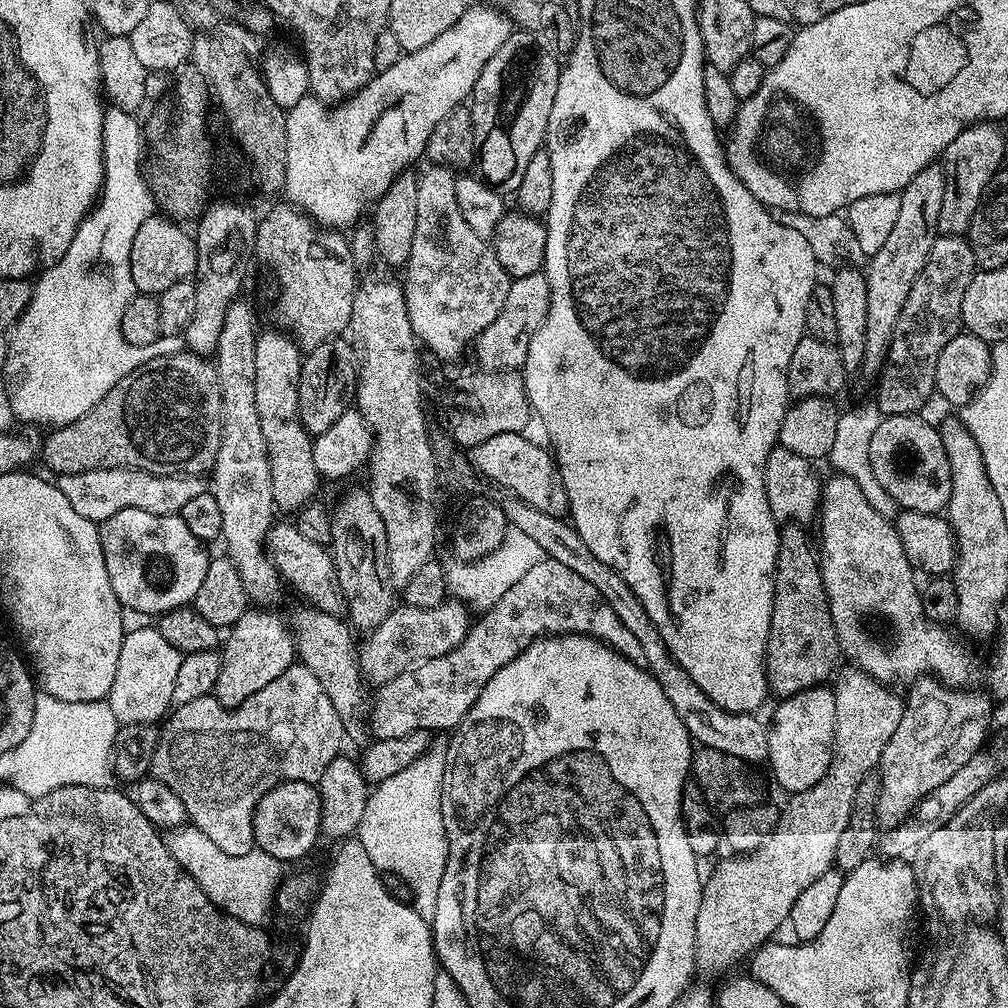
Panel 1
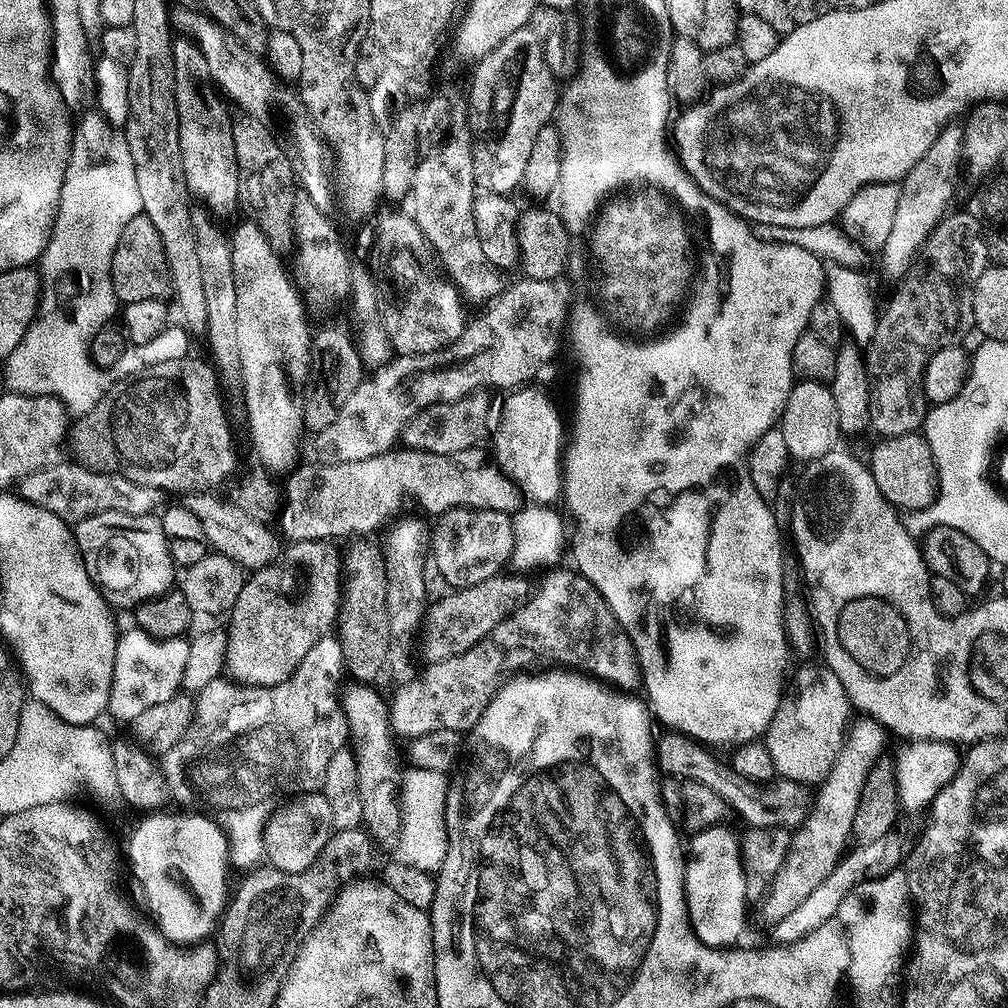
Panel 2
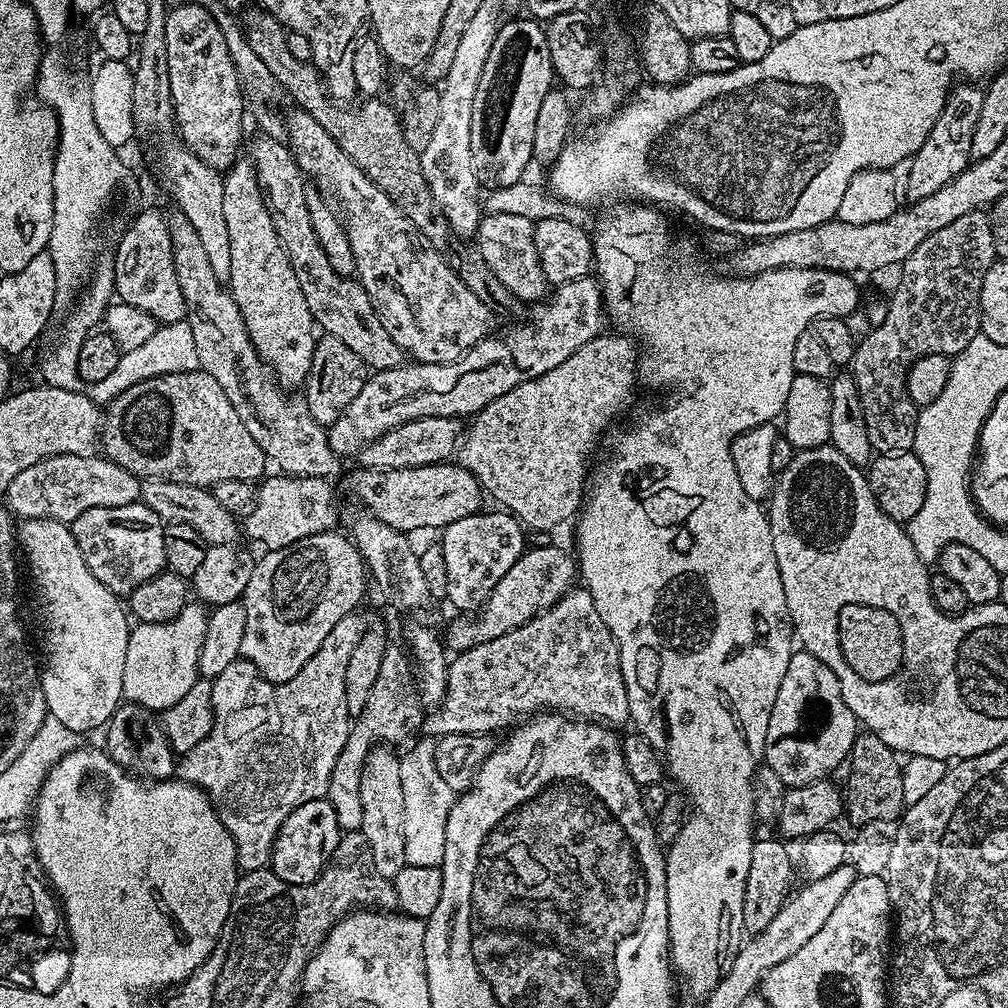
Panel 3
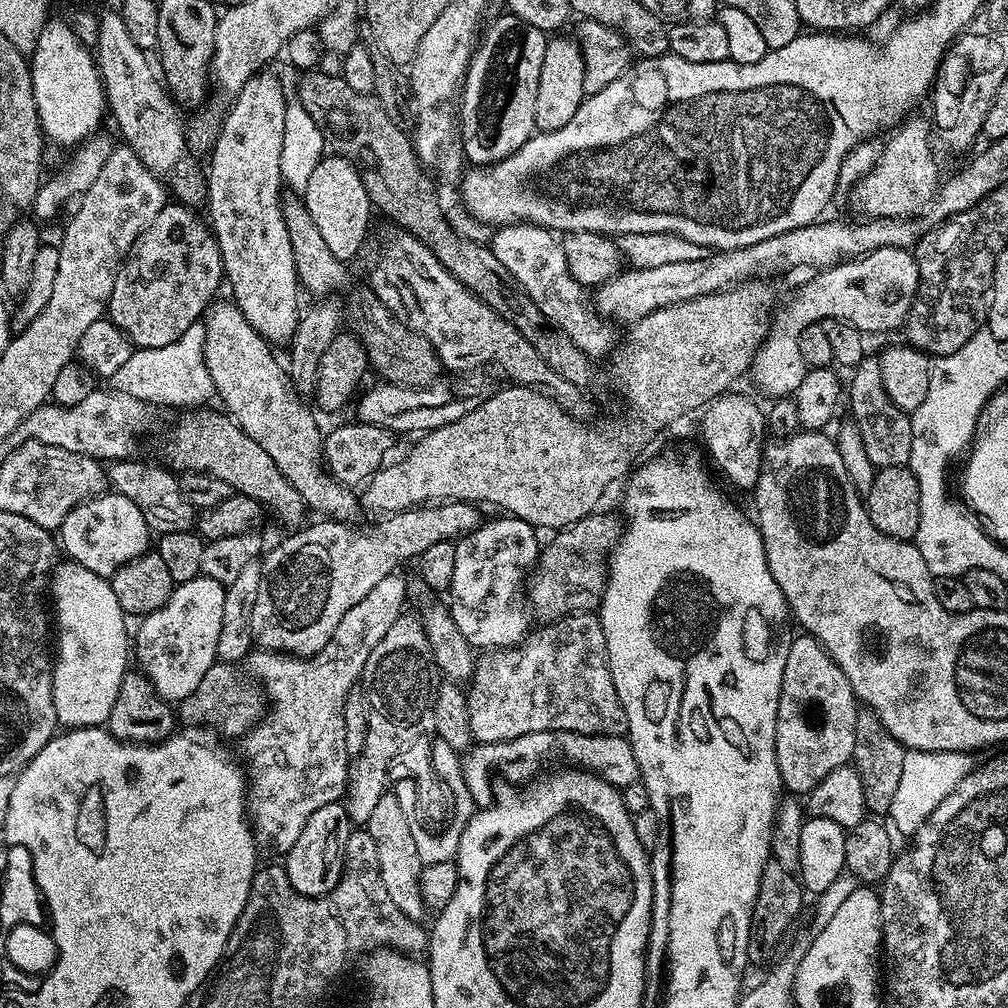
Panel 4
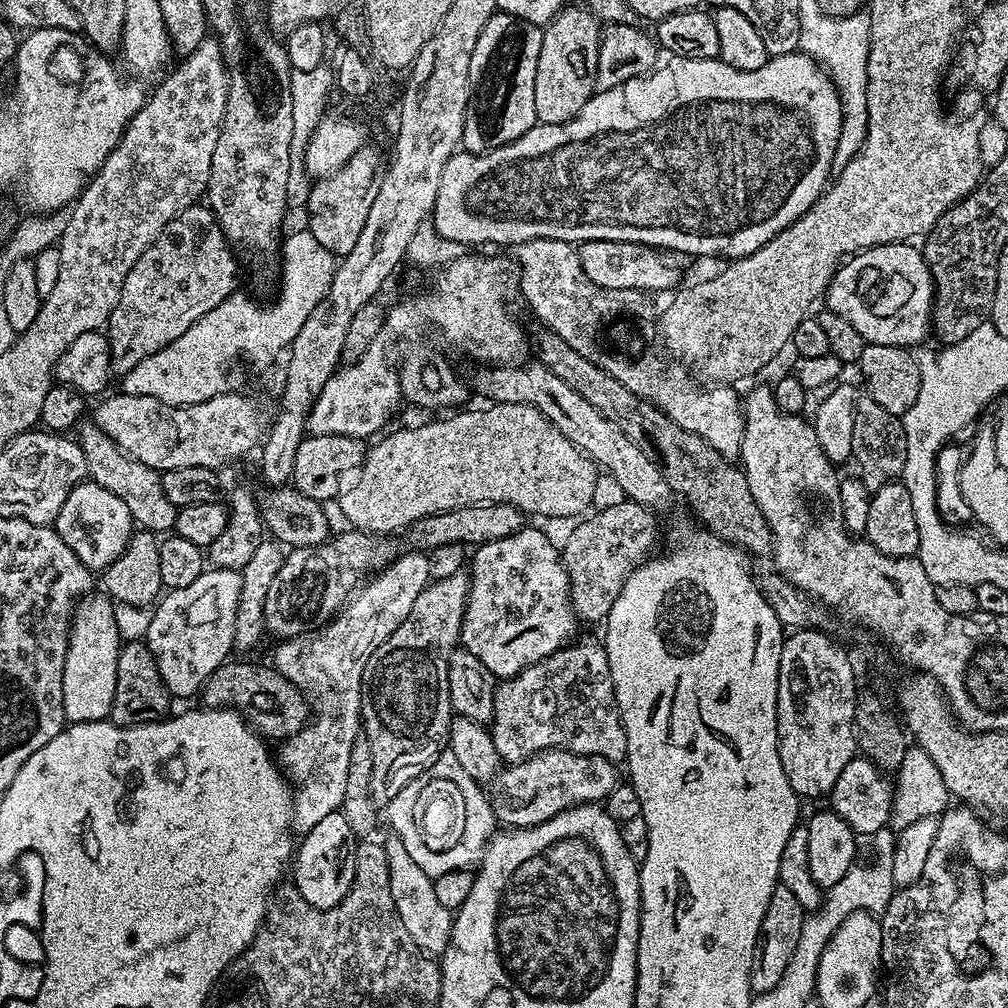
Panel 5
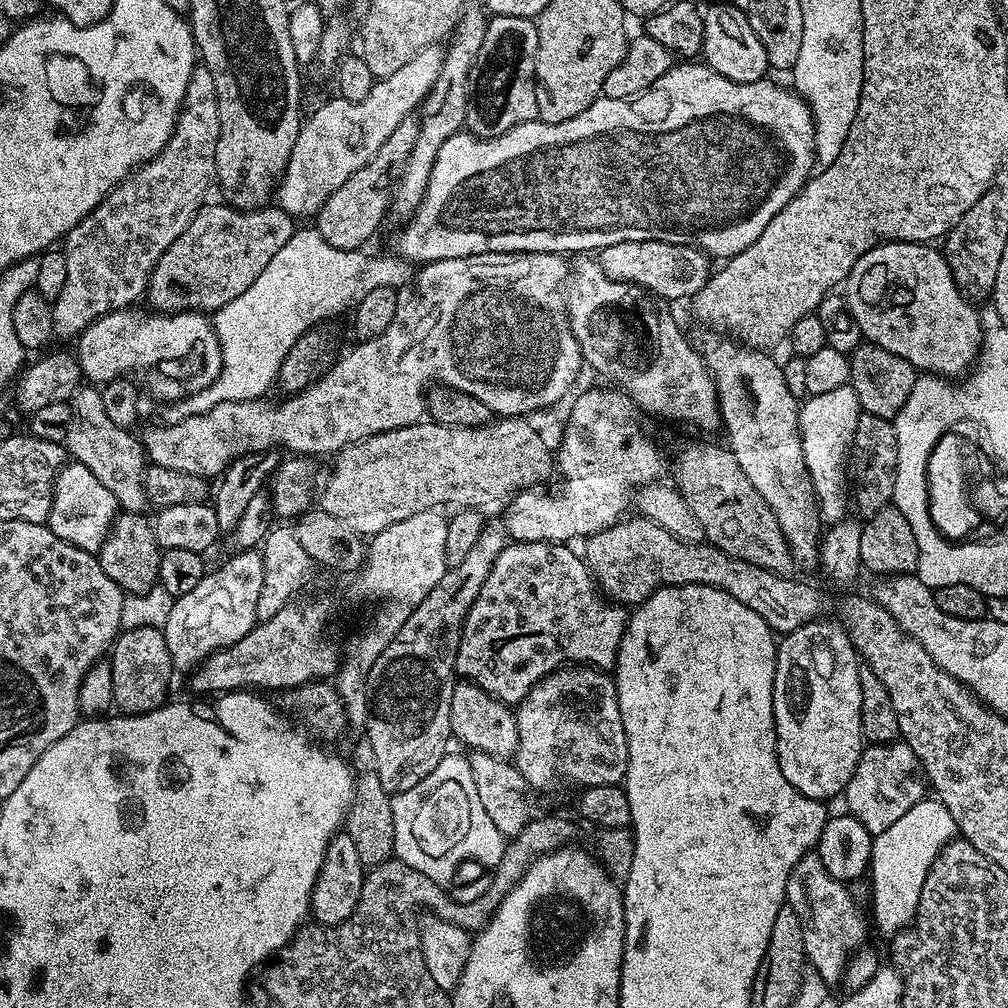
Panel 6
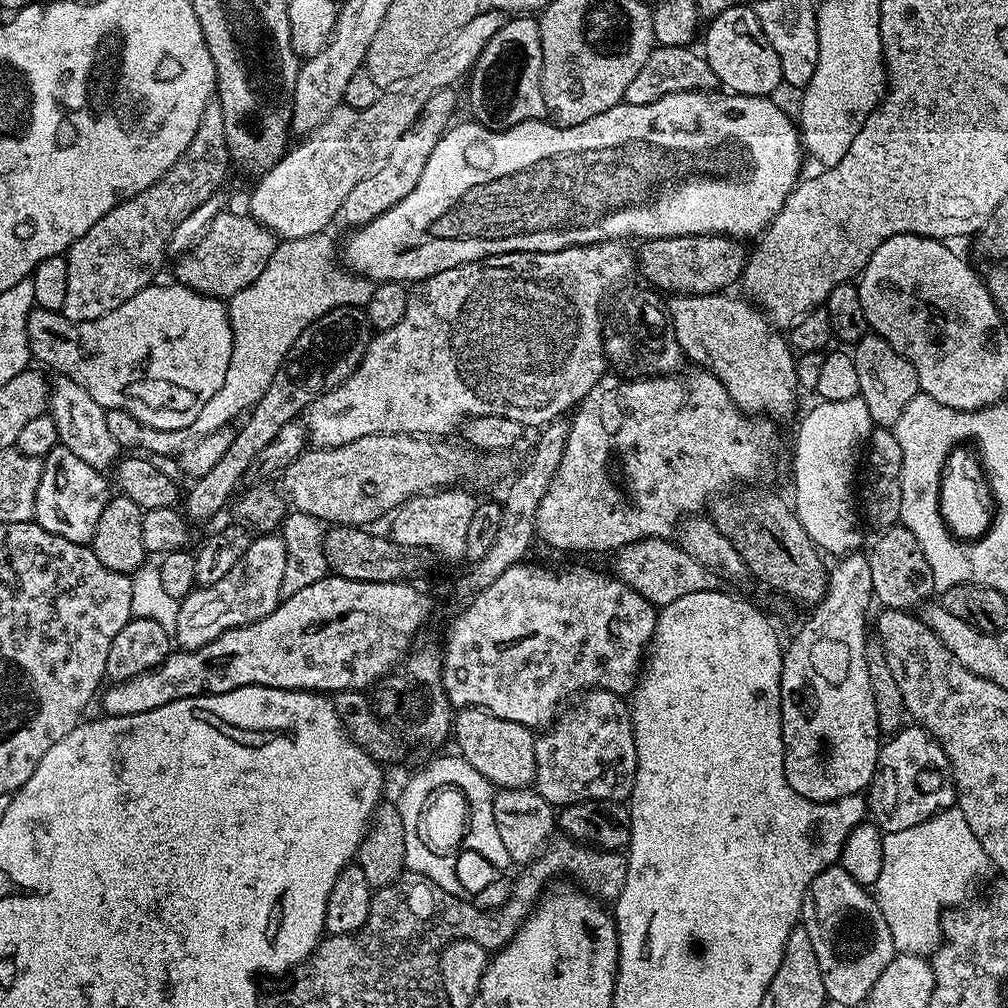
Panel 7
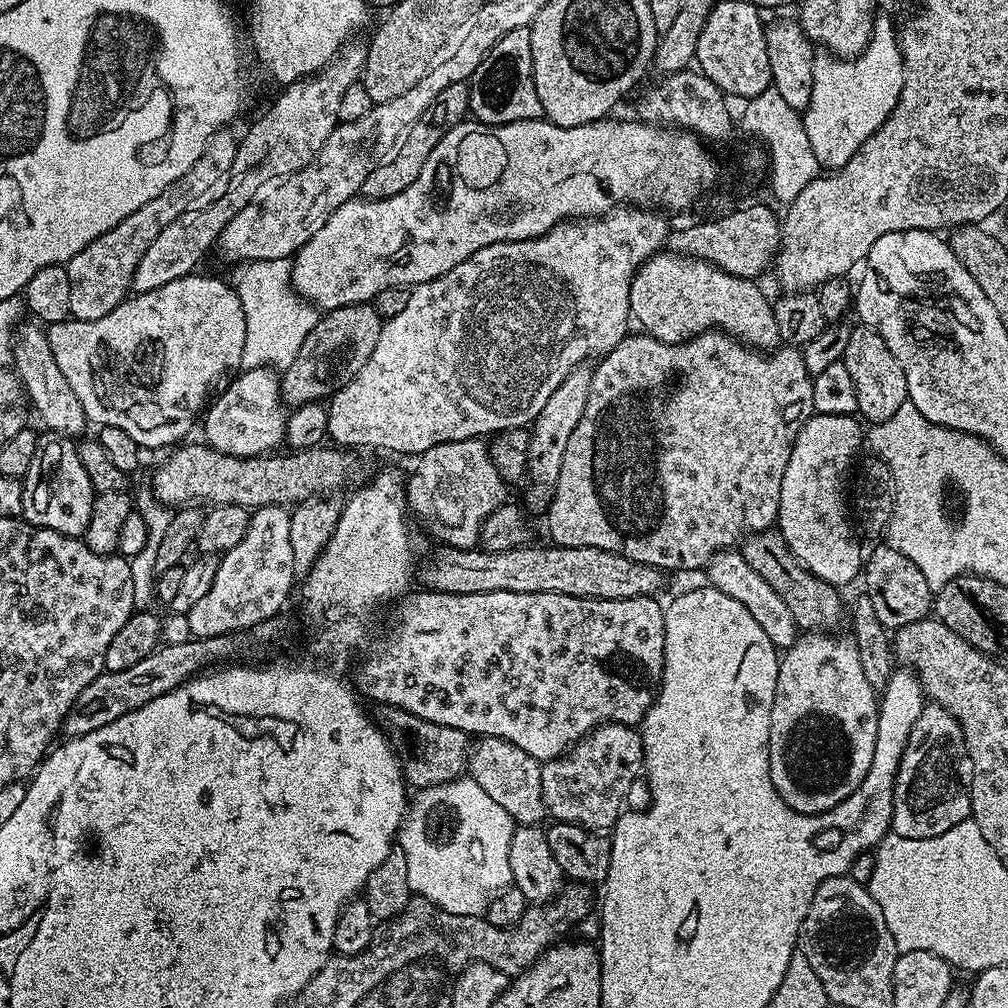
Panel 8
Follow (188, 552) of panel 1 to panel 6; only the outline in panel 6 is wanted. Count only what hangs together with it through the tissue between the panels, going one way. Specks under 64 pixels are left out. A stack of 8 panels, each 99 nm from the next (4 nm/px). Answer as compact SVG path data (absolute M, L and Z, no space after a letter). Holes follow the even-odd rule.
M75 462L65 463L56 476L56 485L52 495L50 514L46 521L48 528L67 544L78 546L93 554L99 553L102 542L106 542L108 532L118 515L118 505L114 494L86 470L86 466Z

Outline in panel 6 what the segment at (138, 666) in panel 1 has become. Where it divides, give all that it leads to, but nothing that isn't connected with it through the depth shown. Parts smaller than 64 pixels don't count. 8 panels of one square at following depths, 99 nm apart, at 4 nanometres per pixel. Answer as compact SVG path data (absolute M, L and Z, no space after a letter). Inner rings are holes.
M244 550L235 556L238 557L226 561L217 572L205 574L190 594L175 597L169 620L163 626L173 669L195 669L219 648L228 648L246 638L246 634L256 627L258 594L262 594L264 581L264 557L256 550Z

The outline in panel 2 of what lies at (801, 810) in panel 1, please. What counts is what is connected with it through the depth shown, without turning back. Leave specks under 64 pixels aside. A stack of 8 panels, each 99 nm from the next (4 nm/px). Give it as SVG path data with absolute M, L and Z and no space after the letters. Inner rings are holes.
M861 715L849 723L842 746L834 758L834 766L828 777L815 789L816 801L811 801L807 815L799 827L791 833L788 853L777 874L772 879L768 891L762 897L760 912L768 926L773 926L793 913L806 898L810 897L822 880L831 874L850 844L854 810L858 810L858 798L862 786L876 761L885 755L884 736L886 730L872 717Z

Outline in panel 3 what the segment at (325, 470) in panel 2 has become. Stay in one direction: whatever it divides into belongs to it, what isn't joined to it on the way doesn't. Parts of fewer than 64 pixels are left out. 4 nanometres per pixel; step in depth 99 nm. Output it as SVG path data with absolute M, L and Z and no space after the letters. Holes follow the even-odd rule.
M458 462L427 464L387 472L379 472L373 468L356 470L352 476L352 492L374 518L405 534L413 534L419 528L443 530L448 524L457 522L466 515L473 515L482 508L480 484L474 474ZM265 475L259 481L252 506L243 513L242 532L245 537L249 536L271 550L296 544L307 536L331 532L337 527L336 496L325 477L275 475Z

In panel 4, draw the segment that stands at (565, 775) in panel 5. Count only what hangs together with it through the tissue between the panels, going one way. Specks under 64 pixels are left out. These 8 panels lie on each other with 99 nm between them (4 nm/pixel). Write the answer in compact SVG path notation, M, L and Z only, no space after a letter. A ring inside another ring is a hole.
M536 731L530 733L527 737L530 748L524 748L524 742L521 737L510 739L512 743L512 756L510 758L501 758L497 764L497 771L512 784L524 784L537 775L537 768L542 760L542 754L550 753L552 748L563 750L564 753L572 757L571 763L576 766L584 767L587 771L595 772L602 777L608 784L616 788L626 790L628 786L636 784L639 781L640 767L637 759L634 758L632 744L624 736L598 736L582 735L574 731Z

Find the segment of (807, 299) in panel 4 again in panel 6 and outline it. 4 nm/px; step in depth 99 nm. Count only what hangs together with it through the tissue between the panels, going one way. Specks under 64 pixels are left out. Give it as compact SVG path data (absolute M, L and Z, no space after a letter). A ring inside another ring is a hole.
M928 242L877 244L858 258L846 279L847 286L847 311L858 322L860 335L867 343L882 346L882 350L890 350L890 354L898 354L898 358L906 358L906 362L924 374L963 373L977 359L982 348L980 316L954 282L948 261L939 247Z

